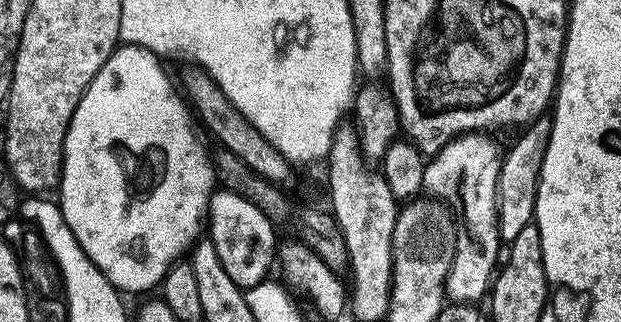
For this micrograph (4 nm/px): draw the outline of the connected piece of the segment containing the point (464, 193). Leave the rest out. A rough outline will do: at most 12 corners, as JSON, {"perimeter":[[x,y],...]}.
{"perimeter":[[490,137],[426,161],[422,193],[459,221],[446,296],[478,303],[500,261]]}

